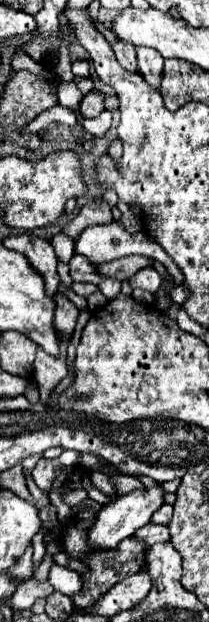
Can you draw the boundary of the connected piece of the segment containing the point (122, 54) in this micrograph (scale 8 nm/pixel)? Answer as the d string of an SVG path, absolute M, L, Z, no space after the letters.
M116 41L116 43L112 45L112 49L114 49L116 59L120 61L120 65L122 65L124 69L128 69L128 71L132 71L132 73L138 71L138 69L136 69L136 51L134 51L132 45L128 45L128 43L124 43L124 41Z

